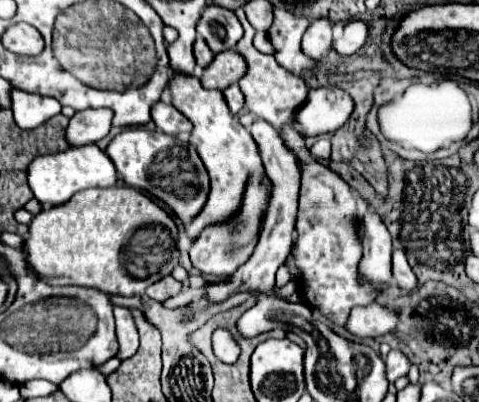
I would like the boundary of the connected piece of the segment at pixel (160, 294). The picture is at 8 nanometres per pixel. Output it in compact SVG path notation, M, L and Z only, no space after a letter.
M167 275L167 277L159 279L157 283L153 283L151 287L147 287L145 293L147 293L151 299L155 299L155 301L165 301L165 299L177 295L181 289L183 289L183 283L177 281L177 279L173 279L171 275Z

